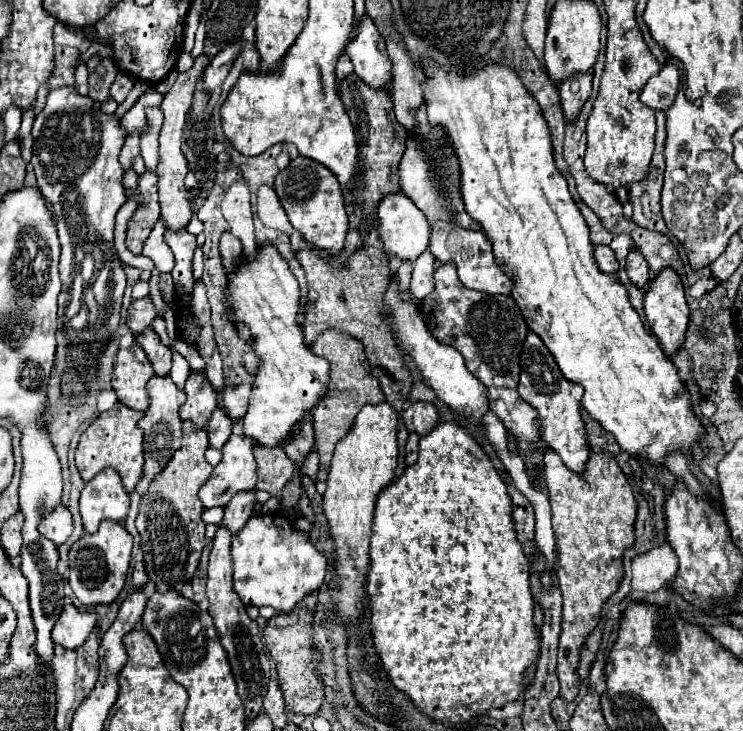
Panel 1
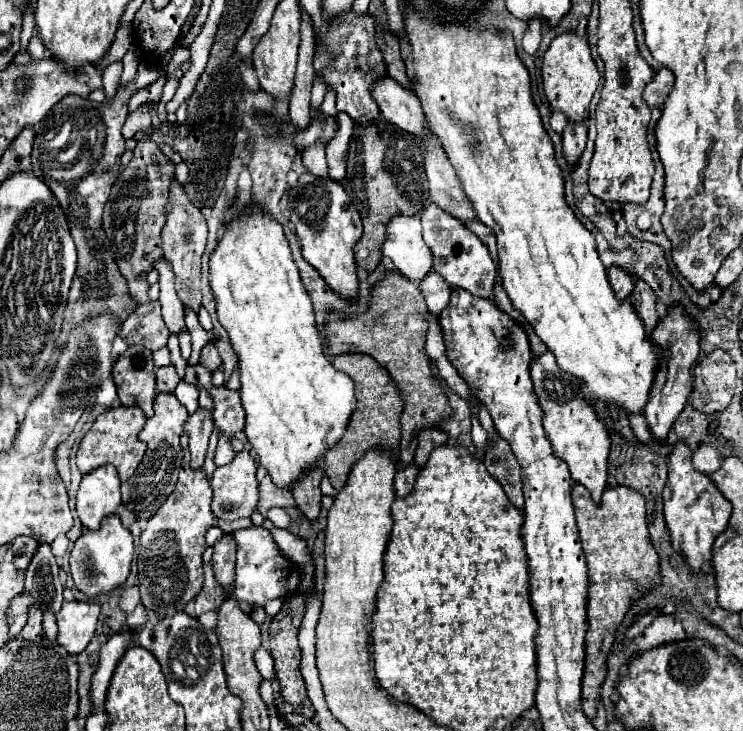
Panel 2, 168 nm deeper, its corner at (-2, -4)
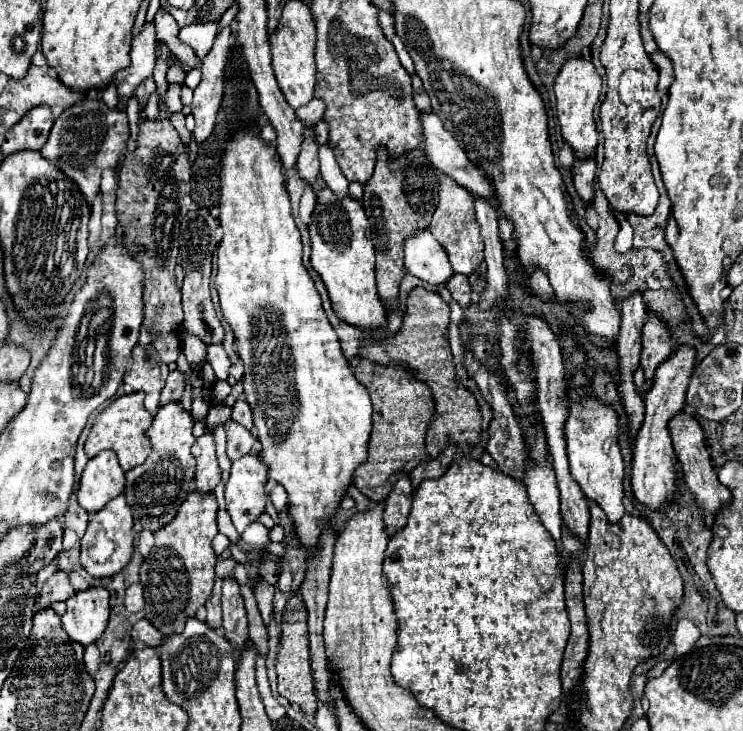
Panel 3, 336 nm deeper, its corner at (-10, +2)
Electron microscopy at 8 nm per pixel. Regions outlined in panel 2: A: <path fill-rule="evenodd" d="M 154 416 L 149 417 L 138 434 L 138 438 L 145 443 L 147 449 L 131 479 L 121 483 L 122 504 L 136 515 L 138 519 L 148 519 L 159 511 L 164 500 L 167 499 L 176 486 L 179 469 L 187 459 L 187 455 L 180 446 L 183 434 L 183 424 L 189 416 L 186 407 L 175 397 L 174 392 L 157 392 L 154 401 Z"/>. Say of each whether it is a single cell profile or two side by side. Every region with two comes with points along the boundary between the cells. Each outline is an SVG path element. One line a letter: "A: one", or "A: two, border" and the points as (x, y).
A: one

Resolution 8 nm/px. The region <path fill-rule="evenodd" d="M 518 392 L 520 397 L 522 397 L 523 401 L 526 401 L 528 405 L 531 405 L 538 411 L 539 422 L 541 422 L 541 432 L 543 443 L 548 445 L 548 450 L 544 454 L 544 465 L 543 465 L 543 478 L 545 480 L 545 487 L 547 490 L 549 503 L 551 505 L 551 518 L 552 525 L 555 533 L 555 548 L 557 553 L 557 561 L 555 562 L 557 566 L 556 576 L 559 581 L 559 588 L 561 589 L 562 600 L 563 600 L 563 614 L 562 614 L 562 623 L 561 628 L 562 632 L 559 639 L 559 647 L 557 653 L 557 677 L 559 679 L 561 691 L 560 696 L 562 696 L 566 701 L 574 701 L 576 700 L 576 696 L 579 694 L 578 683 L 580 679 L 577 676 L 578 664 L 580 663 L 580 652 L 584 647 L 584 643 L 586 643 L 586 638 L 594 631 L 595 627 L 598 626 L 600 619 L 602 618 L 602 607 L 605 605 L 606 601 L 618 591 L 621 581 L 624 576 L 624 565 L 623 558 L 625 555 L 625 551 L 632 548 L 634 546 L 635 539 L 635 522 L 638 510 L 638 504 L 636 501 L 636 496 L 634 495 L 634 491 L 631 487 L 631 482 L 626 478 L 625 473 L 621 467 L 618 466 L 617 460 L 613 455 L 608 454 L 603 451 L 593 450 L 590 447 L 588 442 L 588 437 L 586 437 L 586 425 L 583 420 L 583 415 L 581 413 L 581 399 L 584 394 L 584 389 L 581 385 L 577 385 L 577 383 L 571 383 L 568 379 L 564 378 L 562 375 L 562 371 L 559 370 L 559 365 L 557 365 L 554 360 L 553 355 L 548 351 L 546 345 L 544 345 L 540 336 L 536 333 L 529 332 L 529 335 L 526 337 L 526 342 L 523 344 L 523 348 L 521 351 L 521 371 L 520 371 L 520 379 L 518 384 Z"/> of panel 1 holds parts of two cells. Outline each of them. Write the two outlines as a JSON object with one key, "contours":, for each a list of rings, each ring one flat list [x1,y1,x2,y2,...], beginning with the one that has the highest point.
{"contours":[[[529,332,521,351,521,371,518,392,523,401,538,411,543,443,553,449,564,465,583,475,586,462,593,451,586,437,586,425,581,413,581,399,584,389,577,383,564,378,553,355,548,351,540,336]],[[548,449,544,454,543,476,551,505,552,525,555,533,555,548,557,553,556,576,559,581,563,600,563,614,557,653,557,677,559,679,562,696,566,701,576,700,579,694,577,676,580,652,586,643,586,638,598,626,602,618,602,607,606,601,618,591,624,576,623,558,625,551,634,546,635,522,638,510,636,496,631,482,626,478,621,467,613,455,603,451,593,450,586,462,583,475,577,475,568,469,562,459]]]}

